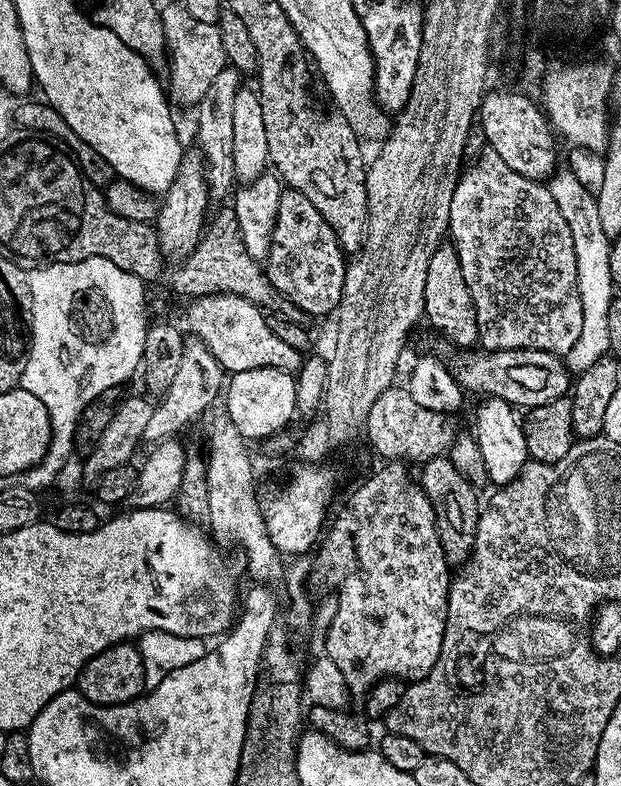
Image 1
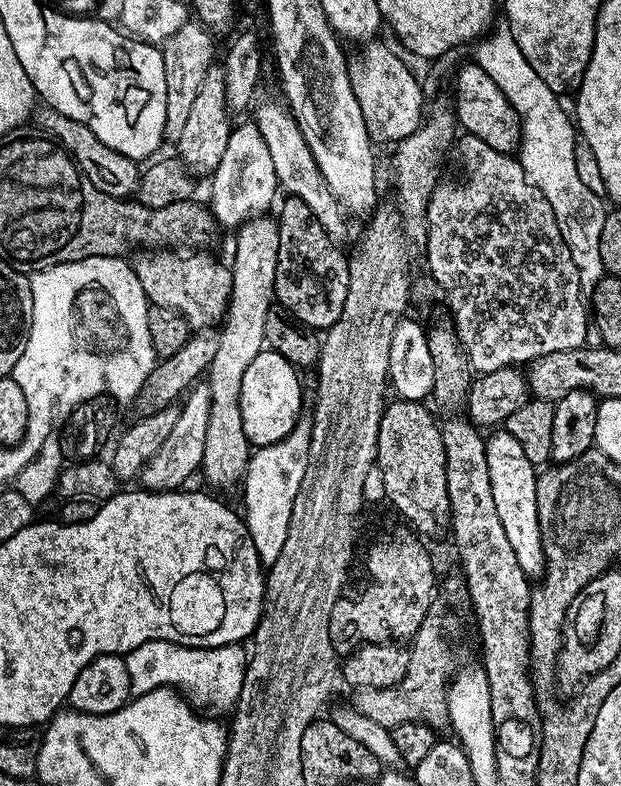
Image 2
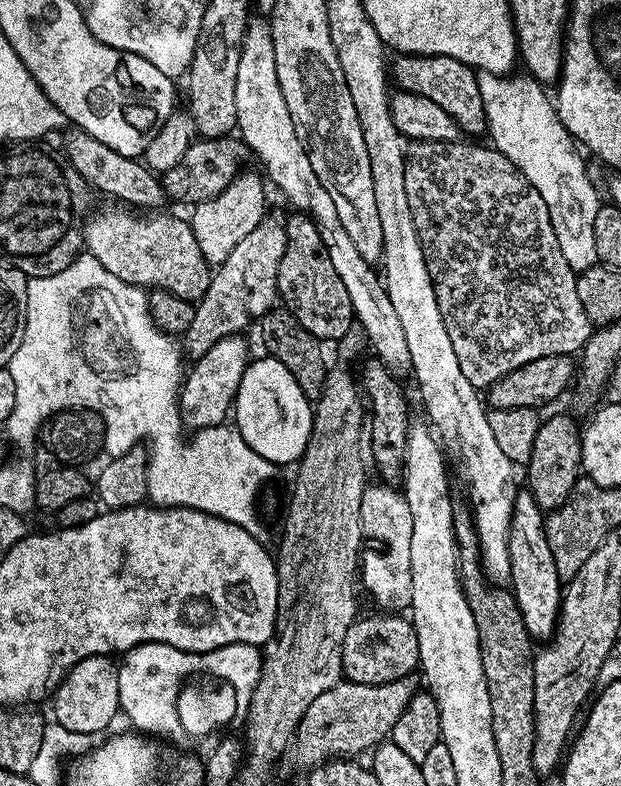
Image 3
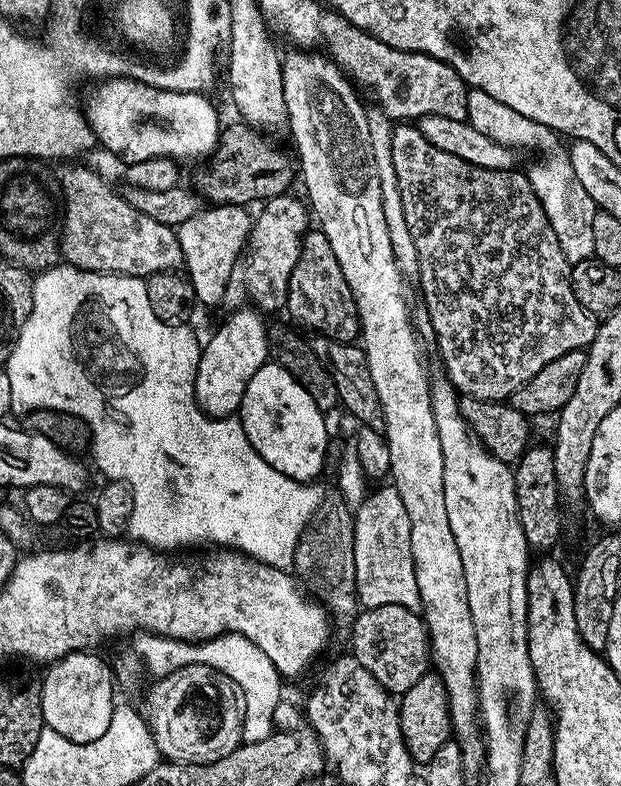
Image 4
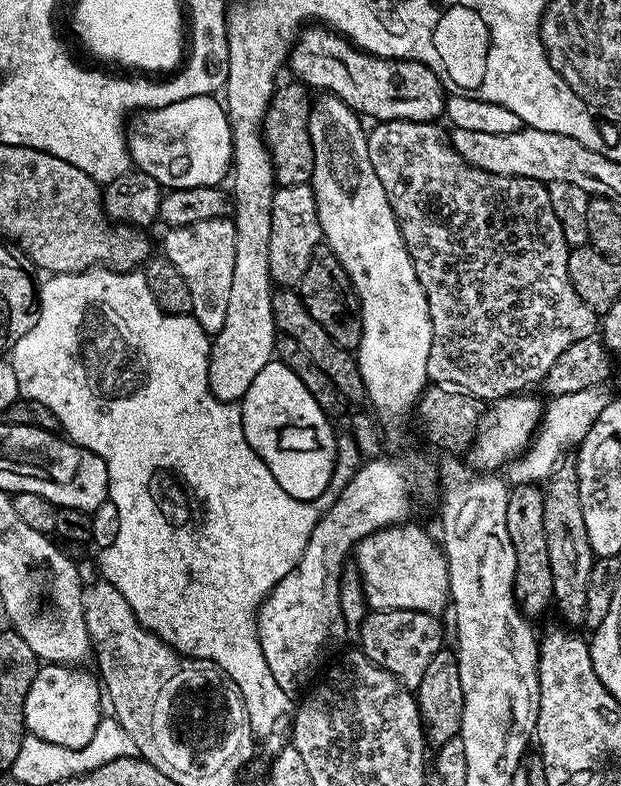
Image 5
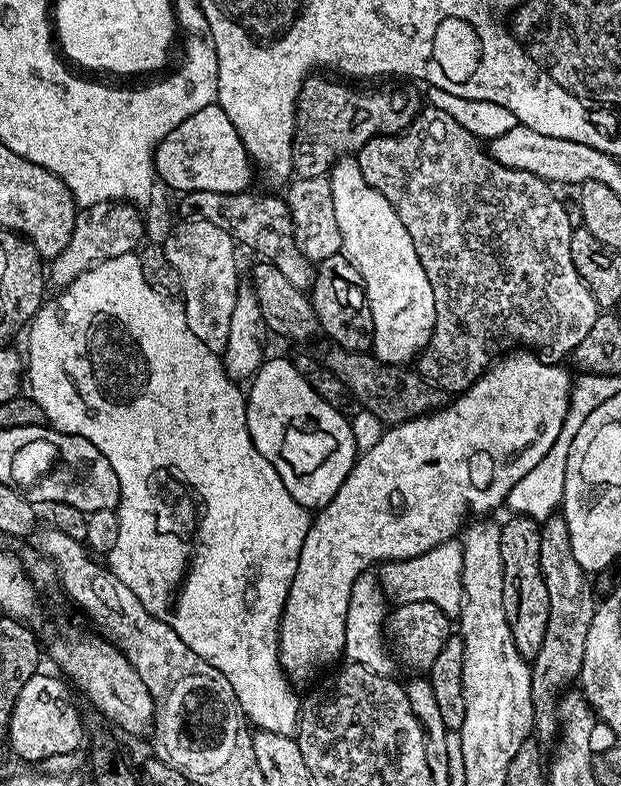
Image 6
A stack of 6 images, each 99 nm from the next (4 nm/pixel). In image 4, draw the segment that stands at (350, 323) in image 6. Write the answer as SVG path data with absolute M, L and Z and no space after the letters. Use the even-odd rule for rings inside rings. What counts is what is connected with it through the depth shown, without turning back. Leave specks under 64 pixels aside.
M309 230L304 233L298 266L294 266L294 274L290 274L286 312L297 320L295 323L301 329L309 328L309 333L328 336L331 340L352 342L361 335L356 298L342 274L342 266L338 266L338 258L334 258L334 250L330 250L330 242L324 232Z

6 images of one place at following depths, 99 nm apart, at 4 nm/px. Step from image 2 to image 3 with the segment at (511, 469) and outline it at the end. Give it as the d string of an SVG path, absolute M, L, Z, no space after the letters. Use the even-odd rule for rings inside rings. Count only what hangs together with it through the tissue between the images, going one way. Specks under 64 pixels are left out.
M521 491L512 508L512 530L508 539L512 571L510 590L520 608L526 630L537 641L547 641L555 633L562 603L562 581L556 569L554 554L550 554L550 542L544 533L545 523L545 513L536 505L531 492Z

